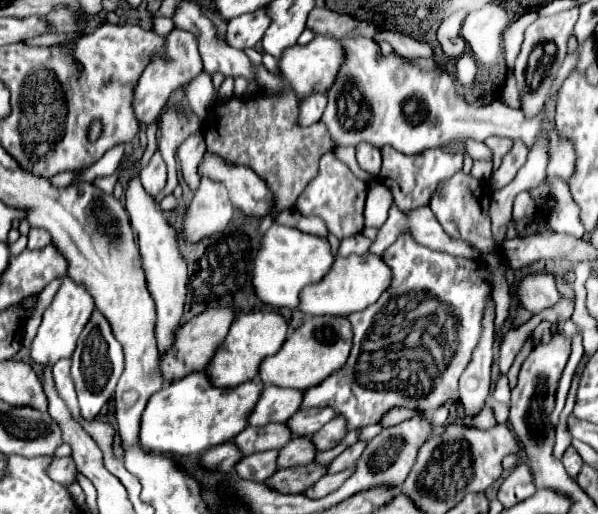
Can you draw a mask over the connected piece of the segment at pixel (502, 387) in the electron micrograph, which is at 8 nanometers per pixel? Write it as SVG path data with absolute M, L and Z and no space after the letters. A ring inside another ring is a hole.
M502 375L502 377L496 381L492 395L494 395L496 401L510 403L510 389L508 389L508 379L506 379L506 375Z

